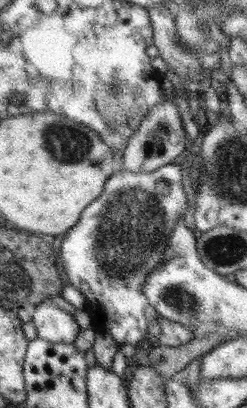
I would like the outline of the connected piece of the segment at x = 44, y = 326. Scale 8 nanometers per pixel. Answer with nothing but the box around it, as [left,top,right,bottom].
[31,300,81,344]

